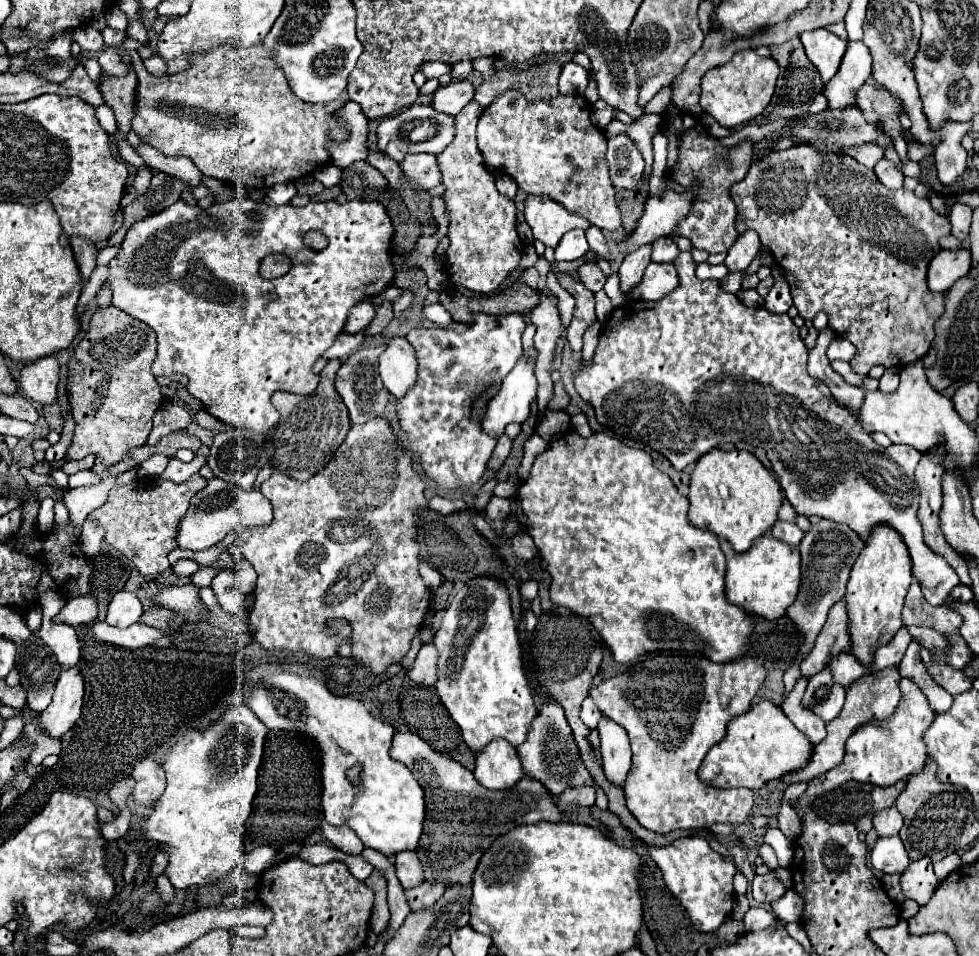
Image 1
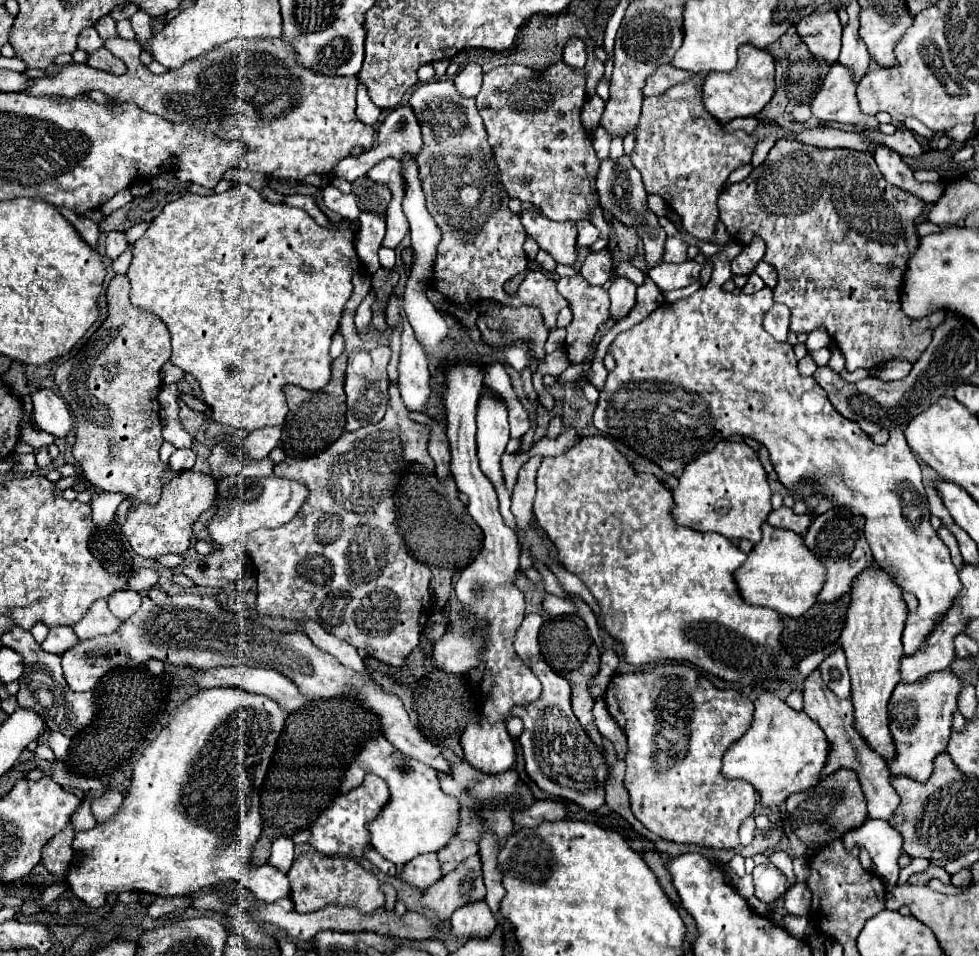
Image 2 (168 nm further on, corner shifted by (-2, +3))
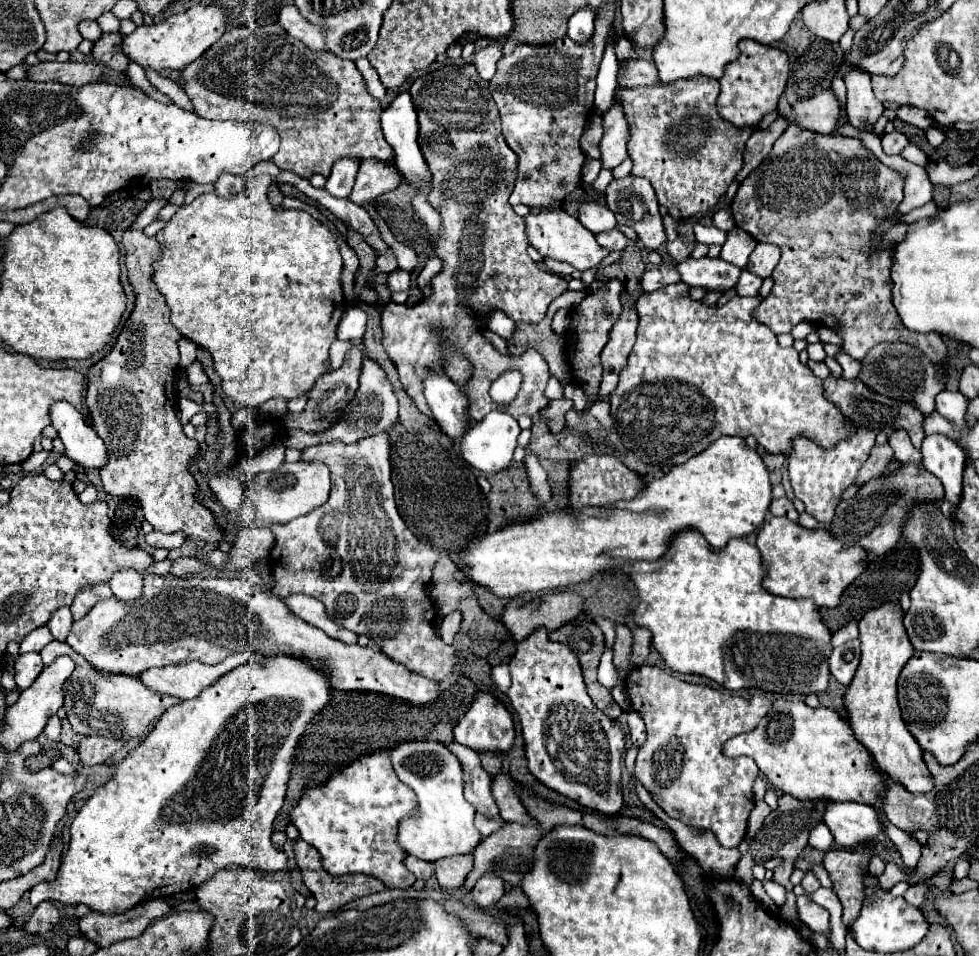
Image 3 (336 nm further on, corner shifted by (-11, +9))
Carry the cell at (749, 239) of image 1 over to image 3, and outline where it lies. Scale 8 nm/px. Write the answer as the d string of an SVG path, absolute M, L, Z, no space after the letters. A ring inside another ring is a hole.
M757 243L757 247L753 249L753 253L749 255L749 263L747 269L751 273L755 273L761 279L767 279L773 269L779 263L779 247L771 245L771 243Z

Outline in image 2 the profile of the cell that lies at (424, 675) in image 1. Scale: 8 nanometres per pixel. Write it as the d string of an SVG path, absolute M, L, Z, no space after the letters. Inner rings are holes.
M444 633L432 649L436 669L444 673L466 673L478 665L480 645L470 633Z

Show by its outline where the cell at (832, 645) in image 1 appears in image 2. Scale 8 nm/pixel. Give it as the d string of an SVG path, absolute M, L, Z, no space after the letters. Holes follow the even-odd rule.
M818 667L804 679L804 713L808 713L810 719L820 723L822 731L826 733L826 739L832 745L830 759L828 759L828 765L826 765L824 773L830 775L836 769L856 771L858 779L860 779L860 785L862 785L862 791L864 791L864 797L868 801L868 817L888 821L894 815L894 811L898 809L900 797L894 791L894 787L890 785L890 775L888 775L886 763L882 761L882 757L872 747L868 747L864 737L854 727L852 701L850 699L840 699L832 691L828 691L828 687L824 687L824 683L822 683L822 675L820 675Z

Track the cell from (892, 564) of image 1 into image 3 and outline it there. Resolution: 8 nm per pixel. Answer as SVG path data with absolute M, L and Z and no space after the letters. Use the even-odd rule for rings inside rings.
M897 603L881 605L859 621L859 639L861 639L861 663L851 685L845 691L843 703L847 711L847 721L877 767L895 783L901 783L911 793L929 793L935 783L933 777L923 763L923 751L915 737L907 731L905 721L901 717L901 709L897 705L897 677L903 669L903 663L911 659L915 651L905 627L903 627L903 611Z

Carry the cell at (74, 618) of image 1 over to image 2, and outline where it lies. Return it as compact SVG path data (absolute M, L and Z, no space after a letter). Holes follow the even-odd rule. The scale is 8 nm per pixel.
M140 569L136 575L132 575L124 589L128 591L144 591L150 589L158 581L158 573L154 569Z

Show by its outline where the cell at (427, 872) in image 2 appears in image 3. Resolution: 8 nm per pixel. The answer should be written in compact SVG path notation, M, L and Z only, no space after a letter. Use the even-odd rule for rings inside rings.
M453 855L433 863L435 875L441 881L443 889L459 889L463 887L467 875L473 869L473 855Z

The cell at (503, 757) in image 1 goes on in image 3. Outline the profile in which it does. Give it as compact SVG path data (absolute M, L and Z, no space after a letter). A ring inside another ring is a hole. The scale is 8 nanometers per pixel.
M489 691L475 693L475 699L473 699L469 711L463 715L463 719L453 729L453 741L467 745L473 751L501 751L501 753L505 753L513 745L513 737L515 737L515 731L513 731L513 721L511 721L509 711Z

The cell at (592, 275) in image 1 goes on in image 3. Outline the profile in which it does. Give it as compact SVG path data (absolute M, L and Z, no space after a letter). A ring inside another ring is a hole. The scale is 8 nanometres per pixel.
M617 227L611 229L611 231L605 231L605 233L597 233L595 237L597 237L599 245L603 245L609 251L621 251L629 243L629 239Z

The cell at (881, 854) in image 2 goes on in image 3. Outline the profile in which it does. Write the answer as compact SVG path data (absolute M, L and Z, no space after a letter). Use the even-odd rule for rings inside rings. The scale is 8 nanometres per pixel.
M831 801L831 805L825 805L823 821L841 847L855 847L859 843L875 841L875 837L883 831L881 813L875 807L861 803Z

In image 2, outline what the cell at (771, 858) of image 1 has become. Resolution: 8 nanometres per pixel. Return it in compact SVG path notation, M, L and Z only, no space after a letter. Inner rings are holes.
M774 851L770 857L770 863L774 863L786 877L788 877L788 883L792 885L794 883L794 871L792 871L792 857L784 851Z

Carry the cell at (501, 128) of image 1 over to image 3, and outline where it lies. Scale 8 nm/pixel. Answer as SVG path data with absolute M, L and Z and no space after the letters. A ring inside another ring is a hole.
M617 1L603 3L595 17L595 33L585 43L563 37L547 45L519 45L511 55L499 59L489 89L501 115L505 141L519 157L519 175L509 197L511 205L527 205L533 209L551 207L579 185L581 167L585 163L585 155L579 147L587 123L583 107L593 107L595 77L615 11ZM563 109L569 111L563 113Z

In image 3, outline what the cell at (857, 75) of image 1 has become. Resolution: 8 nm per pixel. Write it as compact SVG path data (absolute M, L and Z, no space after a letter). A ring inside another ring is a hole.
M831 89L817 93L815 97L791 103L791 113L783 115L789 123L795 123L799 129L815 133L831 133L837 125L839 103Z

